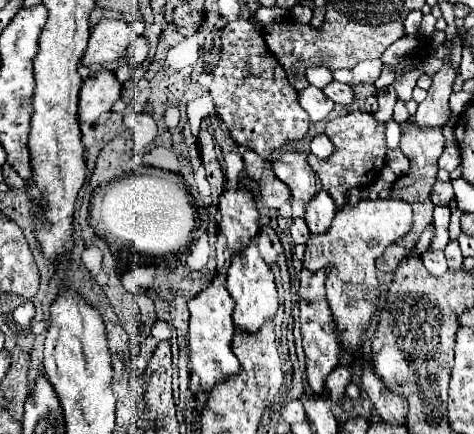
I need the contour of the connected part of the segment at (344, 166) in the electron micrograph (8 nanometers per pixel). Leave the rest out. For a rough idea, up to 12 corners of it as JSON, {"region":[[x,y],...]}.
{"region":[[360,110],[326,122],[334,152],[308,164],[338,208],[386,166],[386,126]]}

